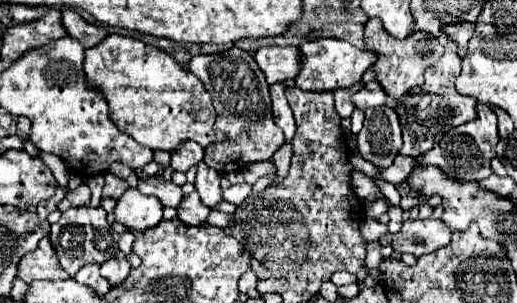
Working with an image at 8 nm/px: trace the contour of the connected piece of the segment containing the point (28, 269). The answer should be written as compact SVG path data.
M42 238L38 248L22 258L18 264L18 276L32 284L34 280L64 280L70 278L66 270L58 266L58 256L54 254L54 248L50 246L48 238Z

